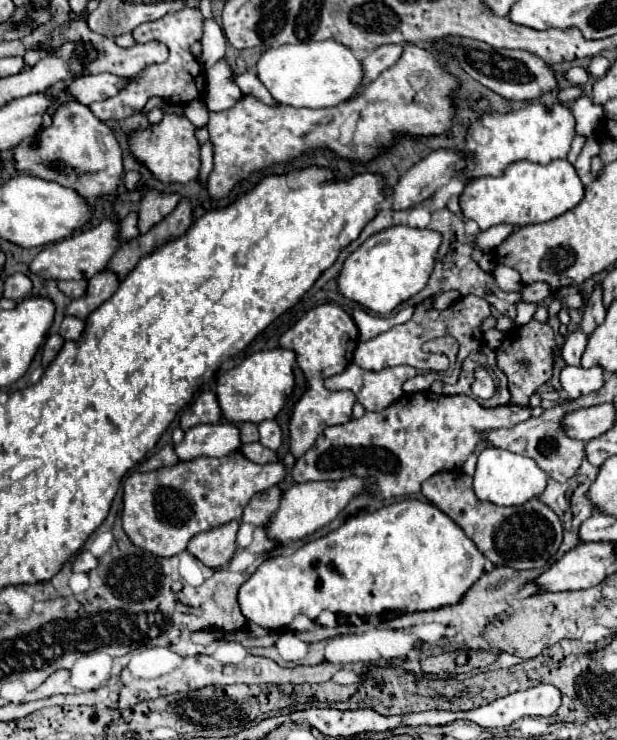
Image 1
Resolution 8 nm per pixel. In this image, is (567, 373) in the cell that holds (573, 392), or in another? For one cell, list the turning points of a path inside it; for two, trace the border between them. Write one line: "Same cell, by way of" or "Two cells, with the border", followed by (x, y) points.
Same cell, by way of (568, 383)

